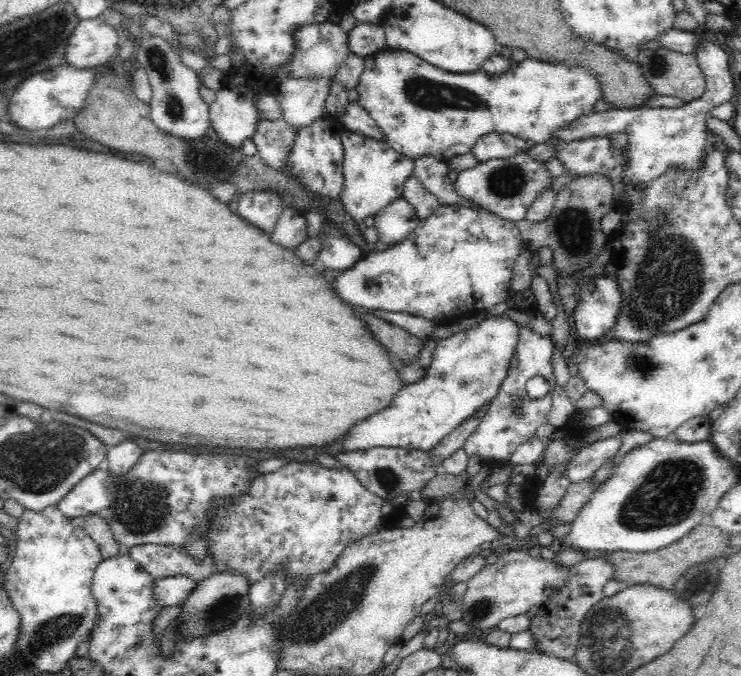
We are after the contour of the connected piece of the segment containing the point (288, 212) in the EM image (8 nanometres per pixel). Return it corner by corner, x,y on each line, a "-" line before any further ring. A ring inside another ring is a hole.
291,206
287,207
280,215
274,232
272,232
274,244
286,246
286,248
296,248
308,238
307,220
304,211
297,211

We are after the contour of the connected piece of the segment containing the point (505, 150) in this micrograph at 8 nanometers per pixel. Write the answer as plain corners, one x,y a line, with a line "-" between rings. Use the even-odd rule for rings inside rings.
490,133
482,135
472,147
472,154
478,159
478,163
486,160
512,157
526,152
525,140
509,134

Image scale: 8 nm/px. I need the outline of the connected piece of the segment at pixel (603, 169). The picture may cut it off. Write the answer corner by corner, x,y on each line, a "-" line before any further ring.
608,137
570,142
554,138
549,142
556,148
557,159
566,166
567,174
578,174
581,177
603,174
614,185
614,200
622,194
622,170
626,160
613,151

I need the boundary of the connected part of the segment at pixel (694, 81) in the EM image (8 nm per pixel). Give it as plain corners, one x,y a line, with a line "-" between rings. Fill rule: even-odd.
662,47
642,49
635,60
640,65
644,78
650,83
650,88
655,94
675,96
684,103
689,103
691,100
700,98
706,90
705,74
692,53
682,54

